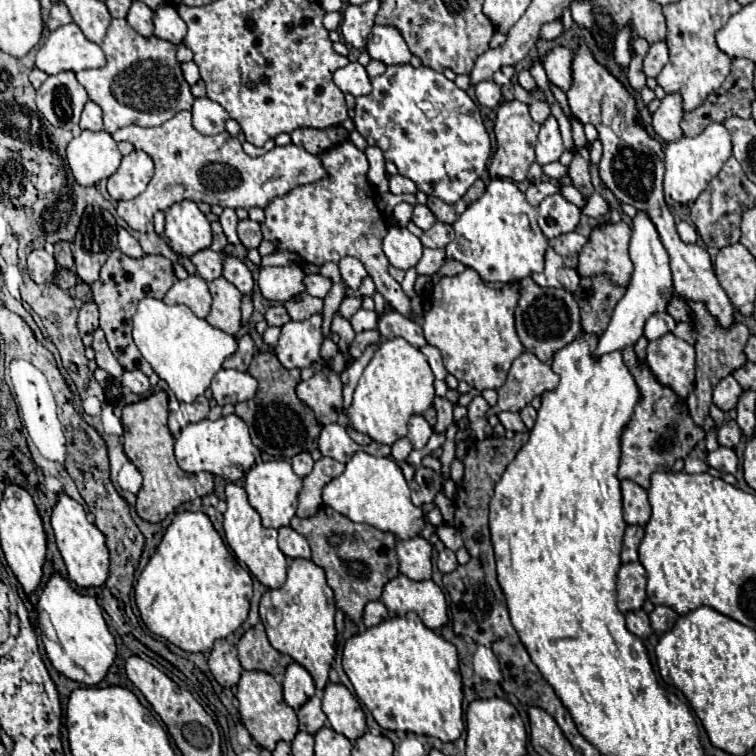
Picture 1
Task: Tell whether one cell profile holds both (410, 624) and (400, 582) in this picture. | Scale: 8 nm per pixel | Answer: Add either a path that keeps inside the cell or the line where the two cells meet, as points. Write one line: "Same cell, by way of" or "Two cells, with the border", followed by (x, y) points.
Two cells, with the border (389, 617), (402, 617), (408, 612), (414, 611), (430, 630), (439, 633)

